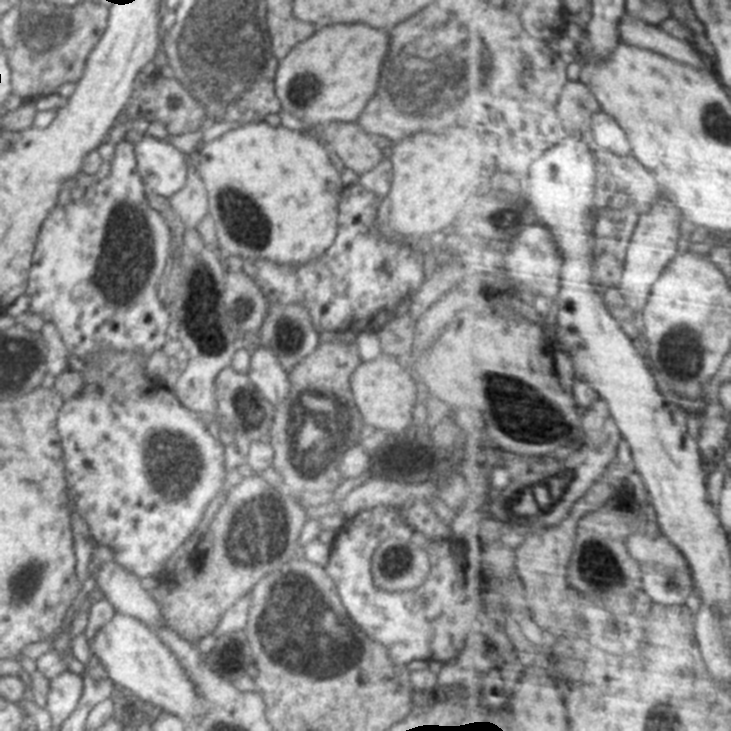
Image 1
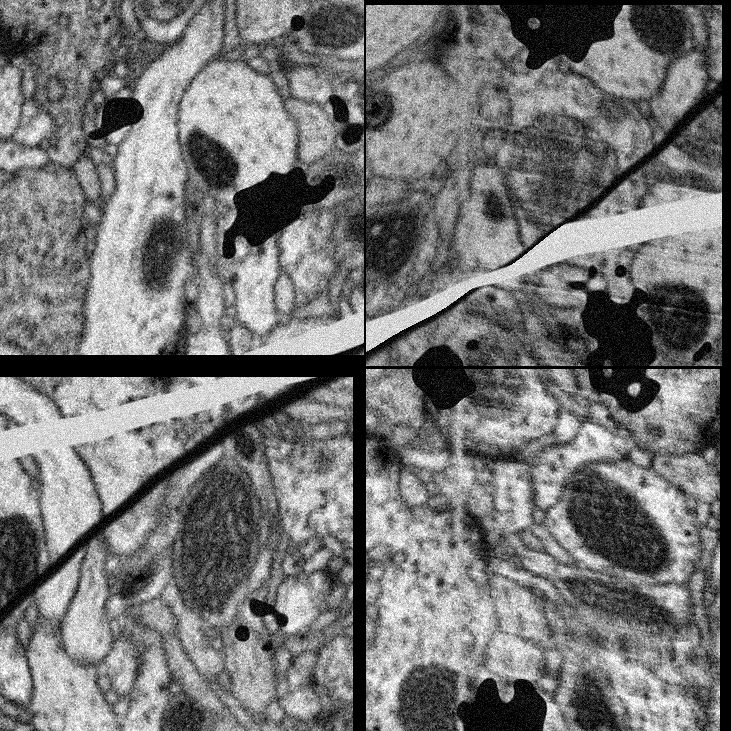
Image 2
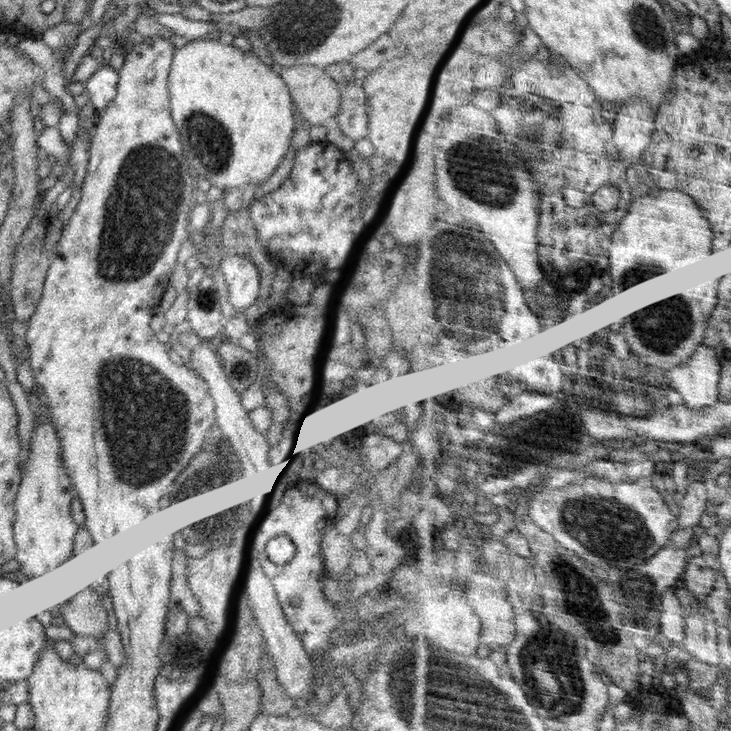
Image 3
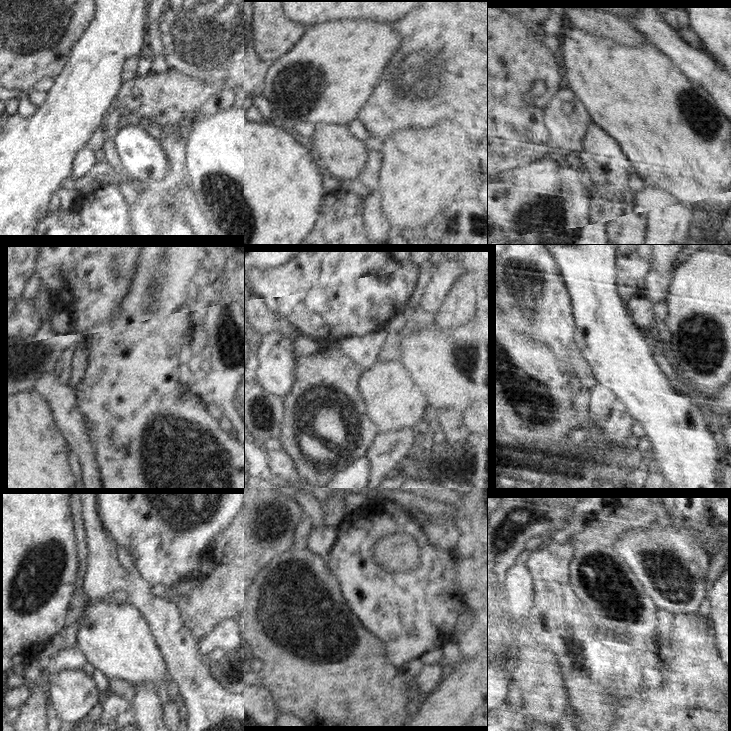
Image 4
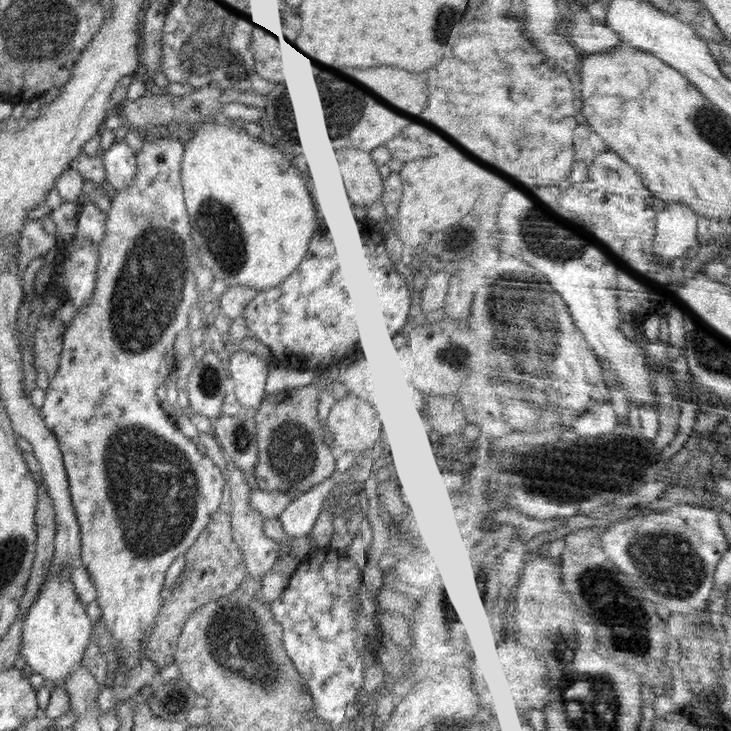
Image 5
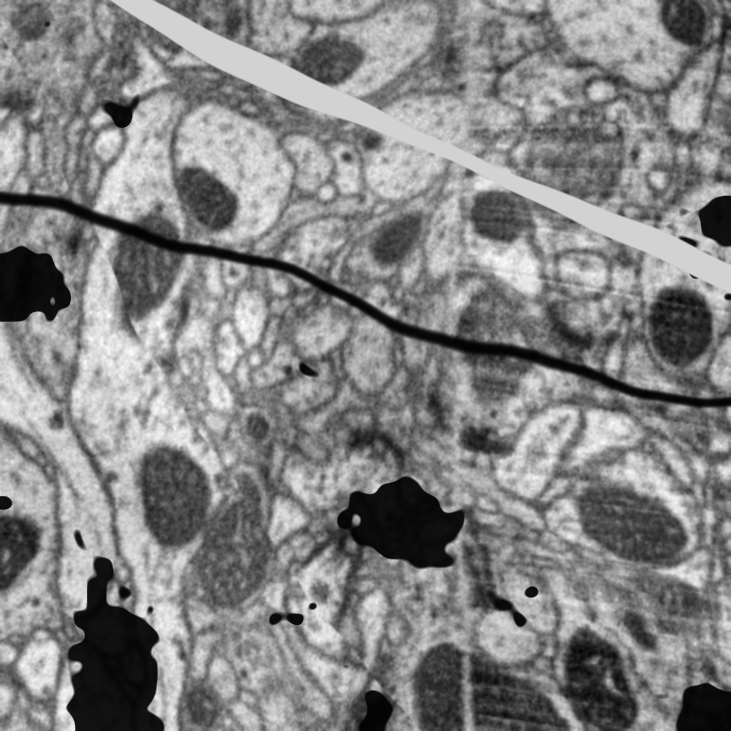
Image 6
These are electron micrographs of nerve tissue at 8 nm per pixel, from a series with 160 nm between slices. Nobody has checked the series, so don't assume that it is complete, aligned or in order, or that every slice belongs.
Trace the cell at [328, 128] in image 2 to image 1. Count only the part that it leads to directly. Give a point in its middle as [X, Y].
[357, 149]

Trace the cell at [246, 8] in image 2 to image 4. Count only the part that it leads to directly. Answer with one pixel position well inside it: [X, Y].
[274, 33]

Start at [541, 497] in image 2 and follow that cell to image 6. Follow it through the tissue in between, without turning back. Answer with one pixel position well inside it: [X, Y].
[603, 430]

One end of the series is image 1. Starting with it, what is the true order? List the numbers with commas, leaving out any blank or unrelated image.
1, 4, 5, 3, 6, 2

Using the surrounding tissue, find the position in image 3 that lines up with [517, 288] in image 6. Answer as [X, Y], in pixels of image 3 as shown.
[493, 248]

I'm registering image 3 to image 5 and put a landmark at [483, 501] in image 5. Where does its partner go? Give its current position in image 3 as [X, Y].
[435, 470]

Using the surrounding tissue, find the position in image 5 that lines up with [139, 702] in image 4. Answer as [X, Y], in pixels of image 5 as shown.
[83, 716]

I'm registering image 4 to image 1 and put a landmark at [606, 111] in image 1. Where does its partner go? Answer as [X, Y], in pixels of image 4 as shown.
[598, 120]

